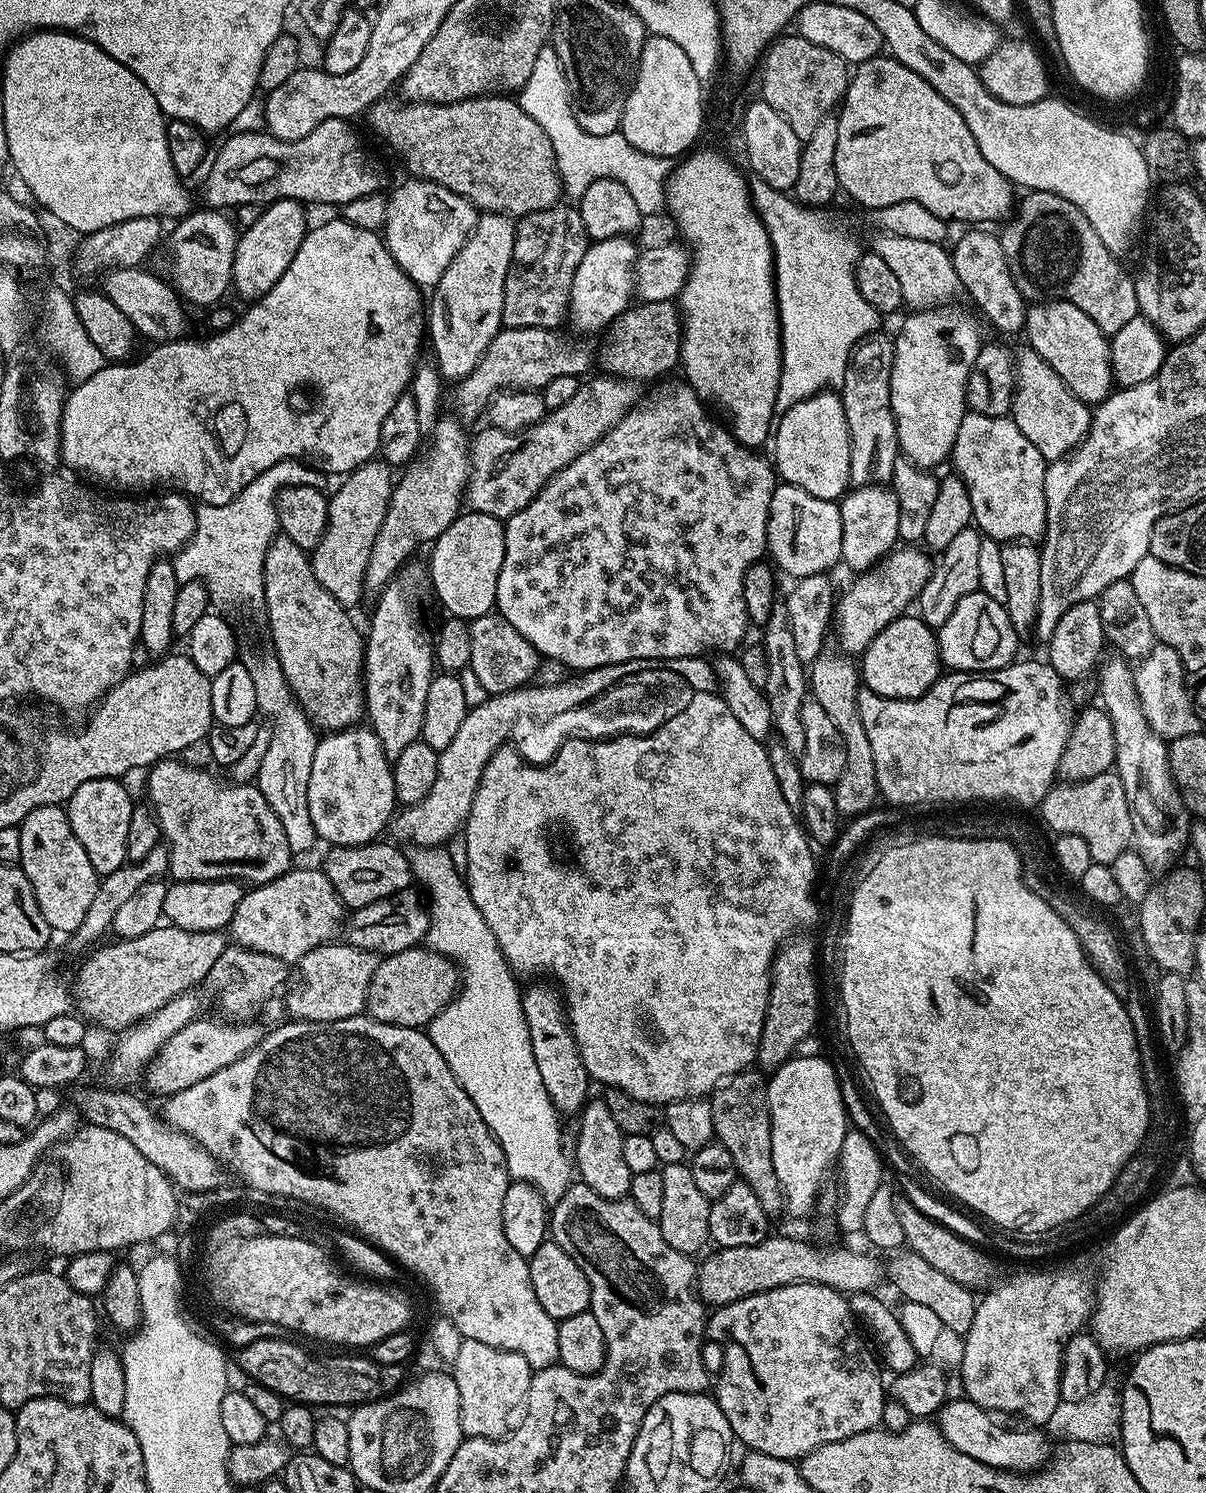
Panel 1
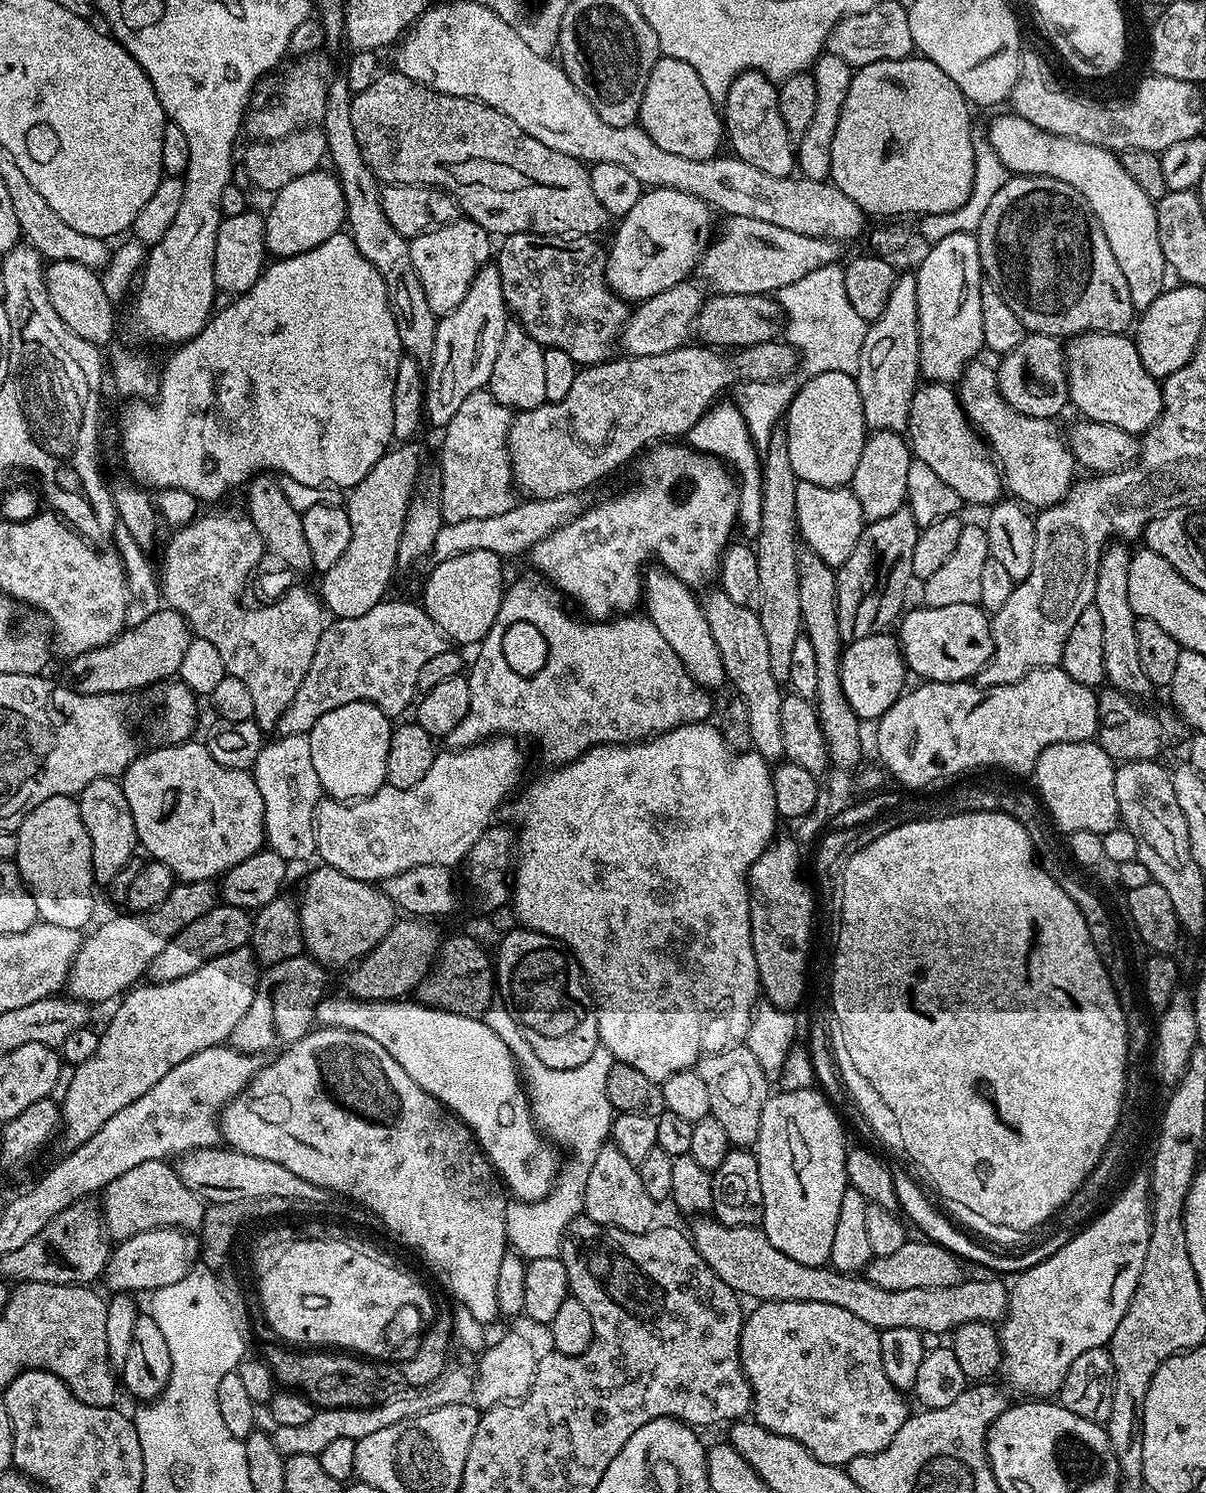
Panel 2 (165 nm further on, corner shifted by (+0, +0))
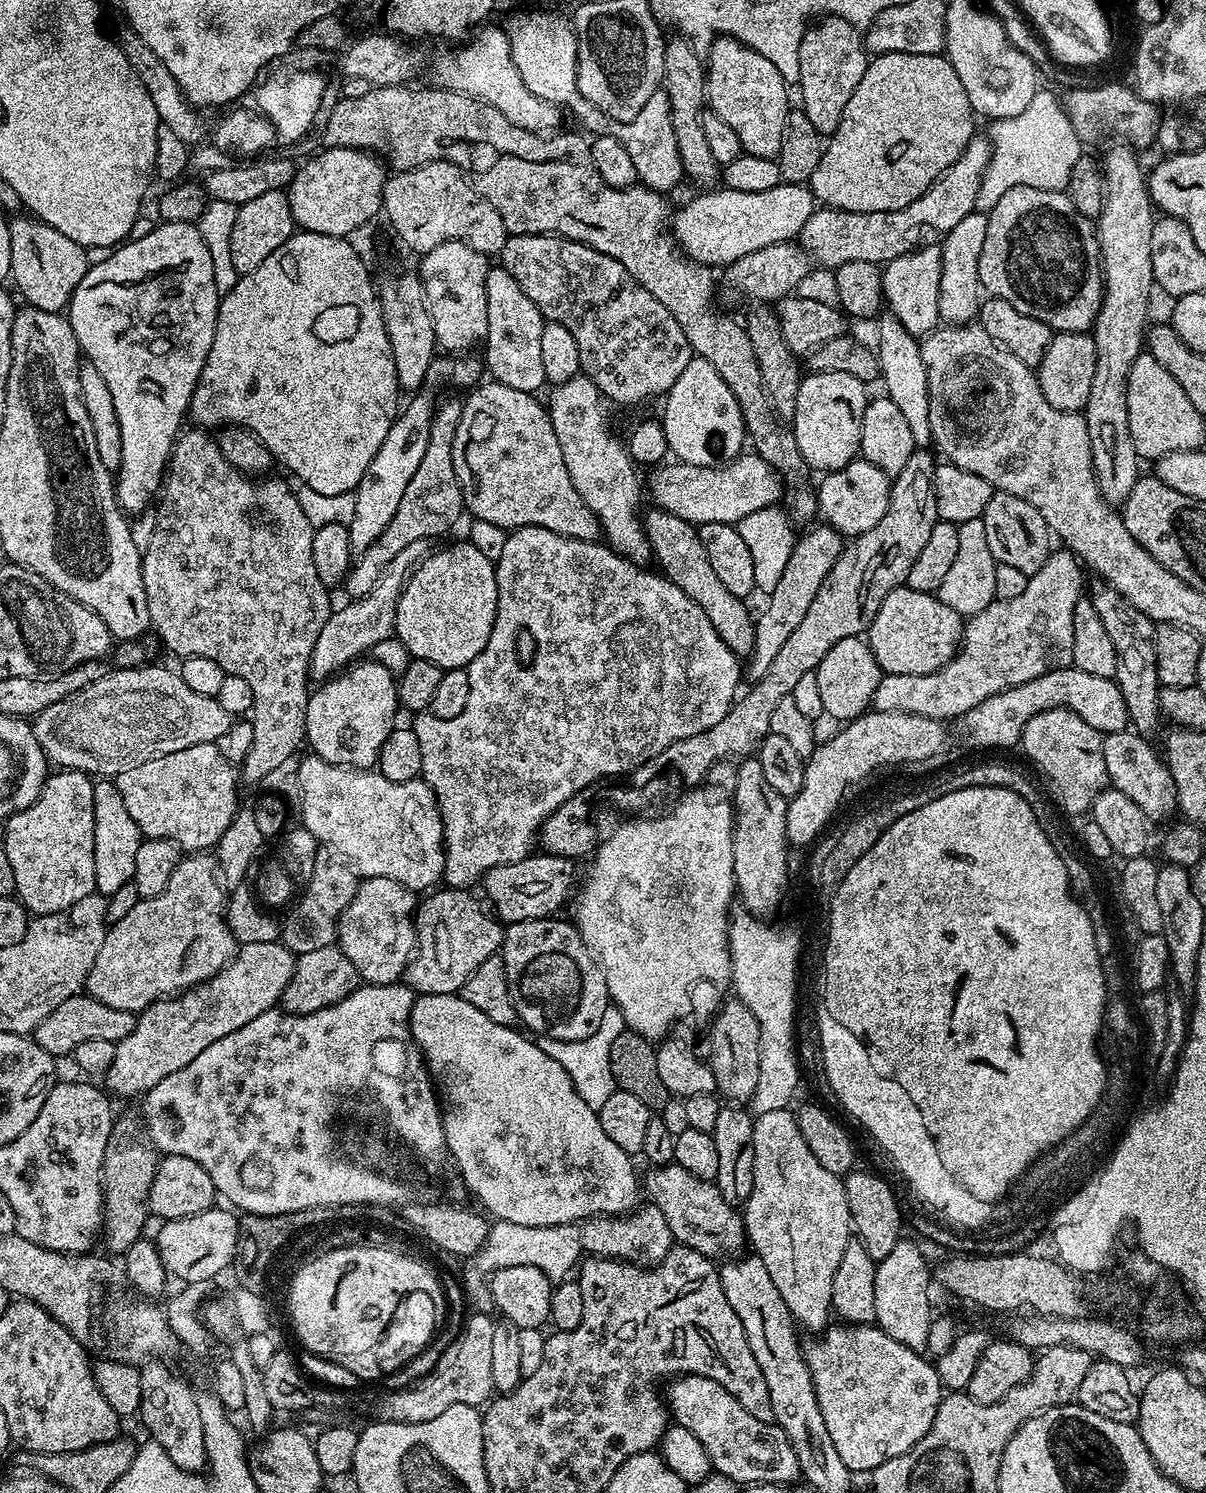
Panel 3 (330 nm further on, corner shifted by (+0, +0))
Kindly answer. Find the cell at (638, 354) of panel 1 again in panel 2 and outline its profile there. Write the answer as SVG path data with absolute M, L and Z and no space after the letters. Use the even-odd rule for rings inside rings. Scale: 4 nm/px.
M712 294L700 305L700 312L696 315L694 336L697 341L717 349L732 348L739 350L746 346L754 346L758 342L777 339L781 335L782 325L786 317L781 309L779 299L765 294L755 296L726 296Z

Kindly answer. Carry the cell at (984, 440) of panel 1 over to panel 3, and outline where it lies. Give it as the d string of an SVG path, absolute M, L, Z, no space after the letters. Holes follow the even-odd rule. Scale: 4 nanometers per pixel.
M881 311L878 317L880 323L880 345L875 345L876 357L880 360L879 379L884 380L884 388L887 399L902 410L906 422L914 434L914 442L917 446L928 446L933 443L932 430L930 428L930 402L928 401L928 375L926 374L926 362L920 357L920 344L917 337L912 336L898 322L898 318L892 311Z

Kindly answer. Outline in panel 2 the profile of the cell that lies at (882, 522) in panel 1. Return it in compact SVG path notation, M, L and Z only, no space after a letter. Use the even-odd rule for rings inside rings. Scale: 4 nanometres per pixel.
M872 432L865 439L862 458L858 458L858 466L854 469L854 478L850 485L862 506L865 521L890 518L894 510L905 507L908 498L906 474L910 471L913 459L912 449L901 433Z

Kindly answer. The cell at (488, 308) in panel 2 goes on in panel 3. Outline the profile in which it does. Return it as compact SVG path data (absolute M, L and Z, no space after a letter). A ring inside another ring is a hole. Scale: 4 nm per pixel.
M437 358L430 362L430 370L426 370L424 379L427 387L419 394L413 395L409 399L413 400L409 404L407 401L399 409L396 421L390 426L390 434L386 434L386 442L378 446L378 454L374 454L370 466L366 466L366 474L362 474L362 482L358 482L354 498L354 518L350 518L347 525L353 553L359 554L366 551L376 541L378 534L382 534L382 530L390 526L390 518L394 518L394 513L402 503L402 494L406 494L406 486L410 486L410 478L418 474L418 465L421 464L426 454L426 446L430 442L432 418L438 407L436 392L432 388L440 388L444 380L449 380L454 387L468 390L481 379L482 364L479 359L476 359L477 361L468 360L472 358L444 359L448 360Z

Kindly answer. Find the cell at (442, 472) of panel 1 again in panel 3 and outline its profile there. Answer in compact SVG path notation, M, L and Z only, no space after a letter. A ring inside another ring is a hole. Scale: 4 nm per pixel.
M480 382L463 397L462 418L458 422L458 430L454 434L454 474L458 478L458 486L462 490L464 506L469 517L482 522L493 523L494 526L505 530L518 528L545 528L557 532L560 536L573 536L576 540L596 540L601 535L600 520L586 506L586 502L574 490L574 482L570 478L570 470L566 470L566 458L562 454L562 446L558 446L558 434L554 434L554 426L548 417L548 409L543 403L536 401L537 397L531 392L514 390L511 386L502 386L495 382Z

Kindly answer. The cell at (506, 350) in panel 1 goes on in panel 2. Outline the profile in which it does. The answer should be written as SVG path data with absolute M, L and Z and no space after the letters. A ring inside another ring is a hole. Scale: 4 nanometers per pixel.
M692 282L676 284L670 290L662 290L662 294L654 294L654 298L639 301L631 309L624 329L620 331L619 347L624 347L628 356L666 354L675 348L685 347L693 335L701 303L702 295Z

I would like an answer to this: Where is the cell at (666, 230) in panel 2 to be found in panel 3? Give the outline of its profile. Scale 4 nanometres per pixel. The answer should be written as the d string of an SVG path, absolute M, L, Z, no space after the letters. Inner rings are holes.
M780 183L774 190L761 190L758 194L742 194L742 190L730 190L720 186L715 190L704 190L701 196L696 196L685 208L675 209L674 219L670 228L676 238L676 243L684 249L691 260L709 266L727 266L746 254L754 254L754 250L762 250L762 246L783 244L799 237L802 226L816 211L818 201L812 194L811 187L802 184Z

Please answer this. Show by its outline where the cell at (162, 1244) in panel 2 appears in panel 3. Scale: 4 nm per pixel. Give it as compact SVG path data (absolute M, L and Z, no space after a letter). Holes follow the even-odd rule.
M213 1206L197 1216L166 1220L159 1225L160 1233L154 1236L154 1243L169 1277L177 1276L185 1285L207 1285L219 1272L226 1271L231 1264L233 1267L240 1246L240 1221L235 1211L220 1207Z

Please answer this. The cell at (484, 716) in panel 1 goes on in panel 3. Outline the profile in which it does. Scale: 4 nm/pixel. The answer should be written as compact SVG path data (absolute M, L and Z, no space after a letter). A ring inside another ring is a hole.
M308 754L296 765L296 788L300 792L299 823L310 830L321 845L328 847L329 844L333 848L331 851L347 861L361 877L390 878L417 894L435 889L441 883L444 875L444 827L434 790L422 778L411 782L390 782L390 778L378 770L344 768L326 762L318 755Z

